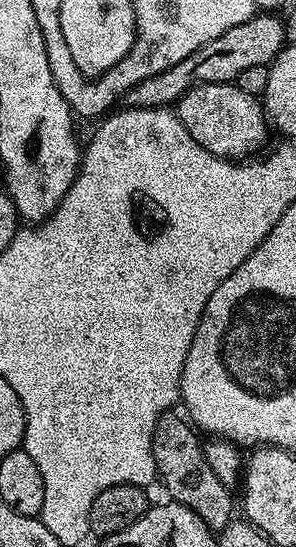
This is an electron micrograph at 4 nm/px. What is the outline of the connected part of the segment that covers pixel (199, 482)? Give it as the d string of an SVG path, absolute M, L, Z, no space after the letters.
M165 414L154 430L152 449L159 483L164 483L165 490L172 495L169 497L175 503L194 510L194 514L202 518L205 526L213 530L225 528L234 518L233 493L226 486L222 486L214 470L210 470L210 462L206 462L204 445L197 429L183 415L176 415Z

